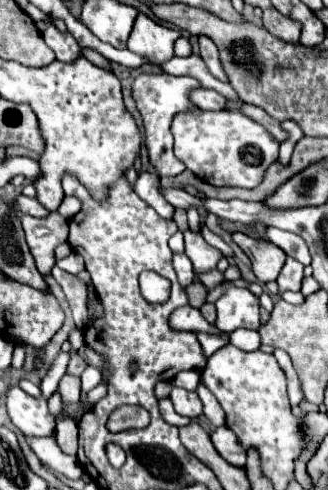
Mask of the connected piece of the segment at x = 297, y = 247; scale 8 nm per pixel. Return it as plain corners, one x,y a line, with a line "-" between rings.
266,229
260,233
245,231
247,235
255,239
270,239
272,243
276,243
286,255
298,259
302,265
310,265
310,253
306,247
306,241
302,241
298,235
290,233
290,231
282,231
282,229

